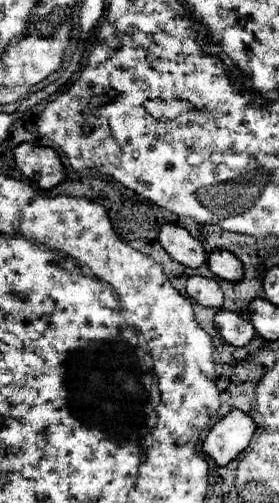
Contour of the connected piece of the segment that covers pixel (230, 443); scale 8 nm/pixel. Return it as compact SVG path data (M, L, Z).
M232 409L210 429L202 443L202 449L216 461L216 465L228 465L248 447L254 431L256 423L252 417L240 409Z

